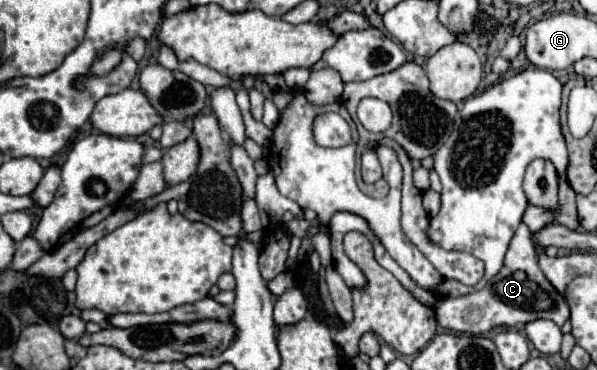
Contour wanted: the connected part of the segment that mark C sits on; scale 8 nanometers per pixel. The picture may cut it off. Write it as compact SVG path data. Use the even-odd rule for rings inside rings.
M521 223L511 239L503 269L493 279L489 279L481 291L457 299L439 299L439 303L435 305L439 325L449 331L471 335L487 333L499 325L521 327L533 319L551 319L557 325L563 325L569 319L569 307L565 303L565 297L561 297L541 273L535 255L537 253L531 239L531 231L525 223Z

